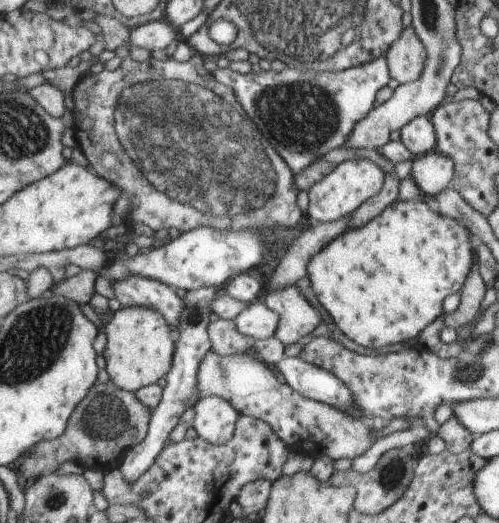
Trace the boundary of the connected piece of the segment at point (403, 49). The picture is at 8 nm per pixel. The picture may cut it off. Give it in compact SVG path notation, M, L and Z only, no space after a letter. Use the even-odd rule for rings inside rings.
M412 26L389 47L388 60L390 77L400 84L415 82L424 73L428 49Z

